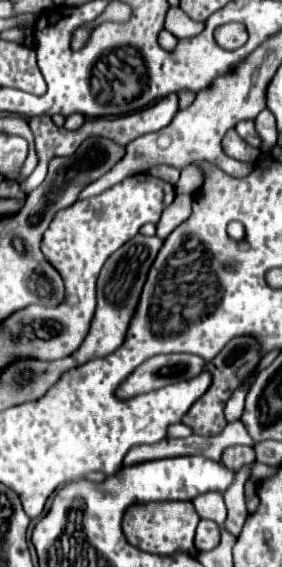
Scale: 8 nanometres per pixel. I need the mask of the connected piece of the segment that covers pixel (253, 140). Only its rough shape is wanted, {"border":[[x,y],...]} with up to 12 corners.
{"border":[[240,121],[236,131],[252,147],[262,147],[254,121]]}

